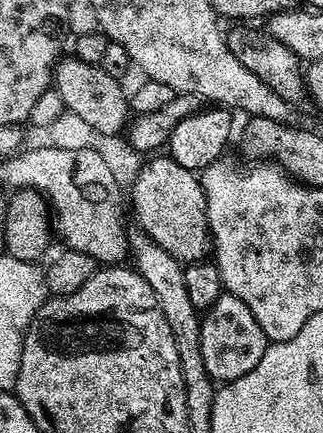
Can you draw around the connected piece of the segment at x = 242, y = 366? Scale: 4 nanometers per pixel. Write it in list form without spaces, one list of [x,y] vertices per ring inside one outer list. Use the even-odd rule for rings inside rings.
[[[224,293],[211,307],[205,308],[198,329],[204,369],[218,385],[236,381],[244,377],[244,373],[252,373],[252,369],[260,365],[260,357],[264,357],[268,346],[264,329],[260,329],[260,325],[256,325],[256,317],[252,317],[252,309],[229,293]]]

